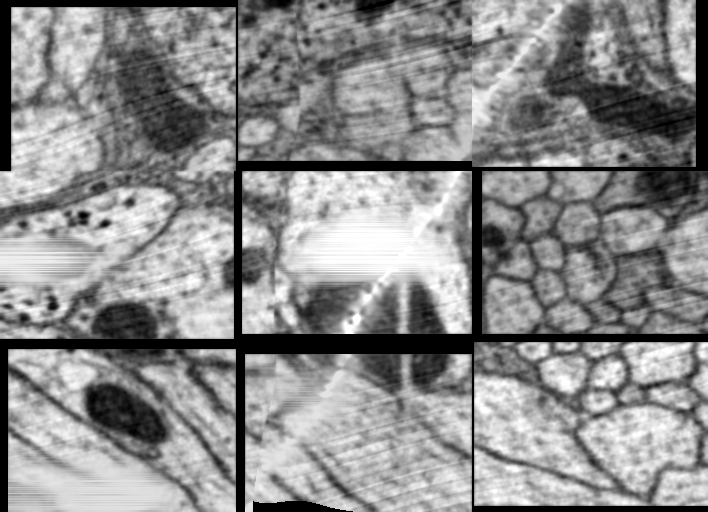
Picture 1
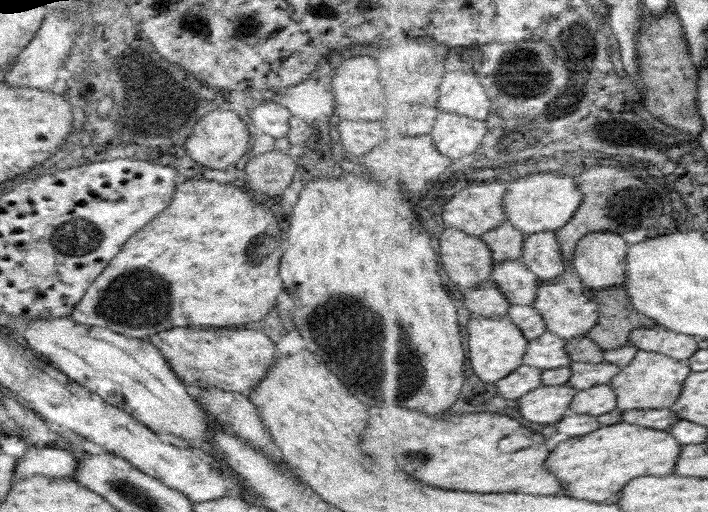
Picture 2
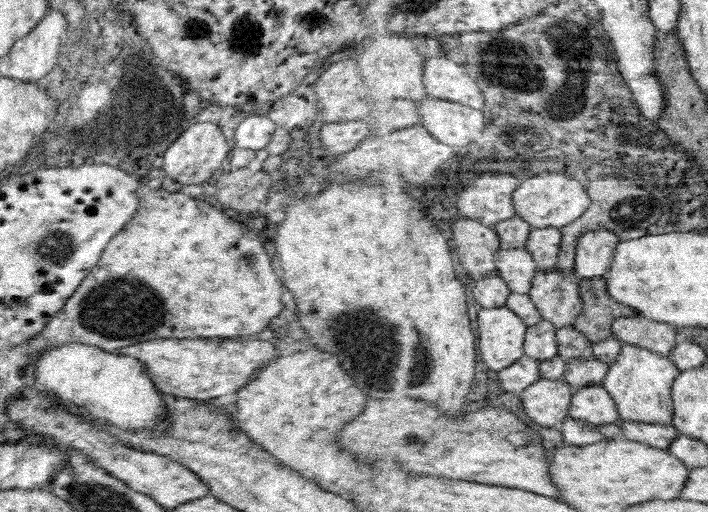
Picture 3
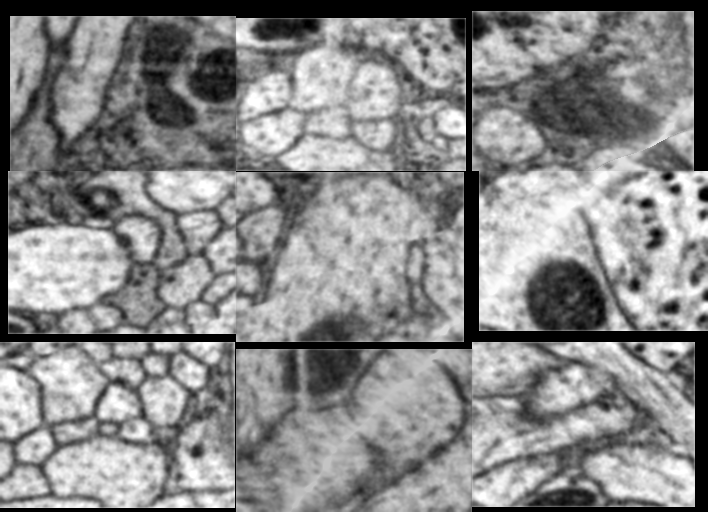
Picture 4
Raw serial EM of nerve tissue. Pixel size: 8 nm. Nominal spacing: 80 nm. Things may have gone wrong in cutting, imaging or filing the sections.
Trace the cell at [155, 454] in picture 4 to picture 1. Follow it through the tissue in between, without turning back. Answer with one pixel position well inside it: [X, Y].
[634, 446]

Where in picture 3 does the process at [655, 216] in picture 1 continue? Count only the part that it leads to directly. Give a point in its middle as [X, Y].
[597, 252]

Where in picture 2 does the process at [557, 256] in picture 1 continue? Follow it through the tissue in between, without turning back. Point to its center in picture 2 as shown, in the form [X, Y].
[521, 283]

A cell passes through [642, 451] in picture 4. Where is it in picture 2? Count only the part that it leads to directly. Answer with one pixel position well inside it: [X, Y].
[60, 463]

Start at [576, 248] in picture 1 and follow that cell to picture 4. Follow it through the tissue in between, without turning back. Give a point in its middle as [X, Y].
[178, 286]

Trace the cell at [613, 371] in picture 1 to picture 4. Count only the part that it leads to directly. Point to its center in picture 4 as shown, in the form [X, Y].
[114, 404]

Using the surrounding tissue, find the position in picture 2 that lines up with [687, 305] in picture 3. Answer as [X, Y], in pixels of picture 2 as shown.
[704, 318]

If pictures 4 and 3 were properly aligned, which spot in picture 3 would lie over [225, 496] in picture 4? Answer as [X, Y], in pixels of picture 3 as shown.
[471, 490]

